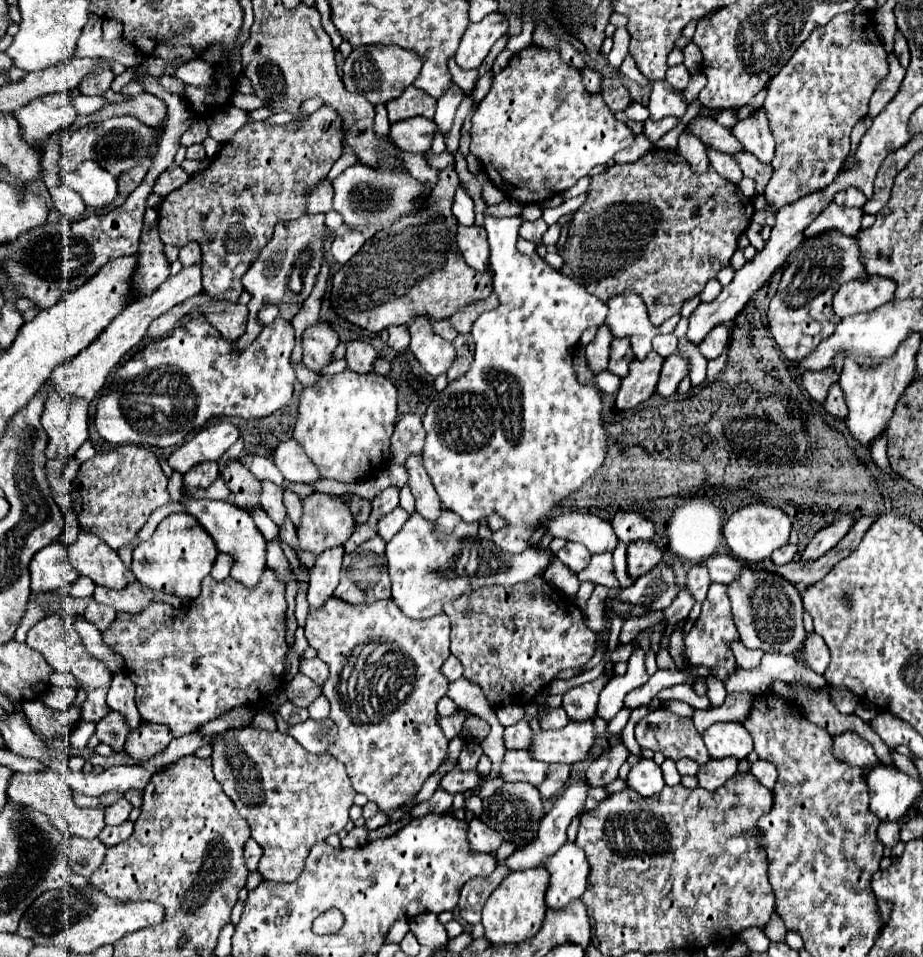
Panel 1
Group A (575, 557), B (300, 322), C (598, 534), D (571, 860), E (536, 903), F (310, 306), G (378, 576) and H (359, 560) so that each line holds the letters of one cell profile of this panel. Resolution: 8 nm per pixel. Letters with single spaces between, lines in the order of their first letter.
A
B F
C
D
E
G H

